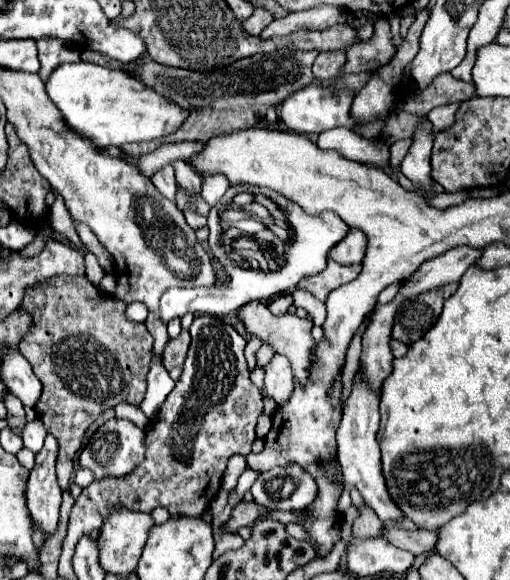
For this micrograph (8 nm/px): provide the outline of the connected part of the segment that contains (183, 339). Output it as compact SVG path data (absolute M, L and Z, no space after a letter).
M182 330L180 336L176 340L168 340L166 350L164 350L164 368L168 370L168 374L176 380L182 374L182 366L186 360L186 352L190 346L190 334L188 330Z

